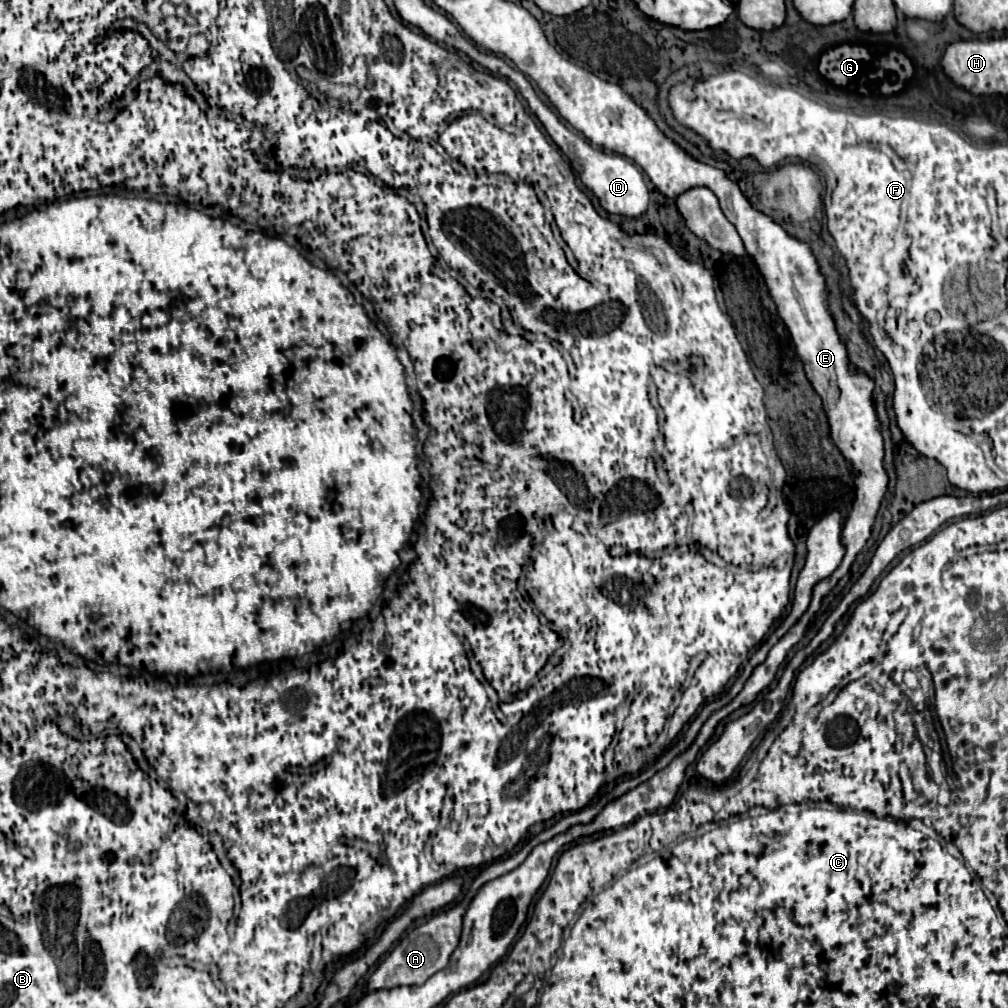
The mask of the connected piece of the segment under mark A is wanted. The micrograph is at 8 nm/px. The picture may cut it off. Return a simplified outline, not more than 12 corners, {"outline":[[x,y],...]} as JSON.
{"outline":[[468,910],[438,912],[380,962],[368,990],[420,986],[448,964]]}

